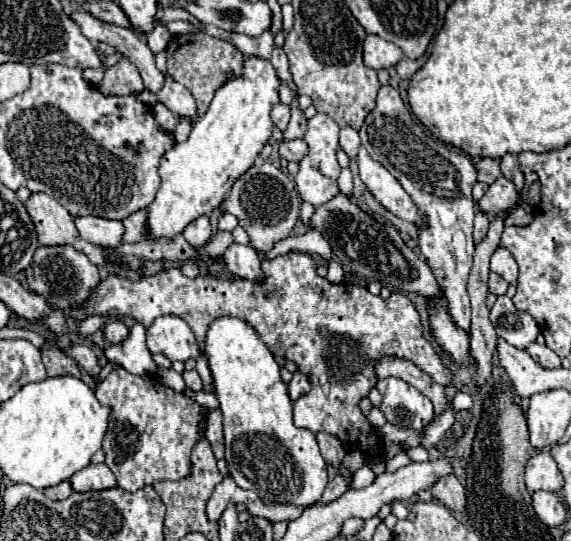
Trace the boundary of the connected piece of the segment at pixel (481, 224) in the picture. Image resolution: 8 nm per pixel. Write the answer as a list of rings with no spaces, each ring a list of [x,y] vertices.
[[[477,210],[477,214],[475,214],[475,232],[473,232],[475,242],[481,242],[481,238],[487,234],[487,228],[489,228],[489,216],[485,212]]]

